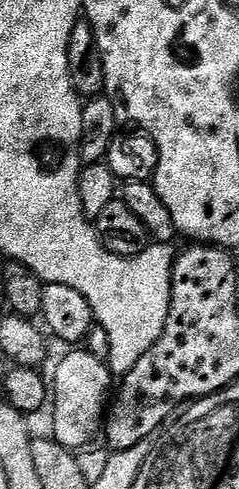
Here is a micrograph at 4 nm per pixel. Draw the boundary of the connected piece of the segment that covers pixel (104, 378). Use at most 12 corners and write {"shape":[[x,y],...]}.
{"shape":[[73,349],[57,367],[58,443],[87,446],[114,386],[108,362]]}

